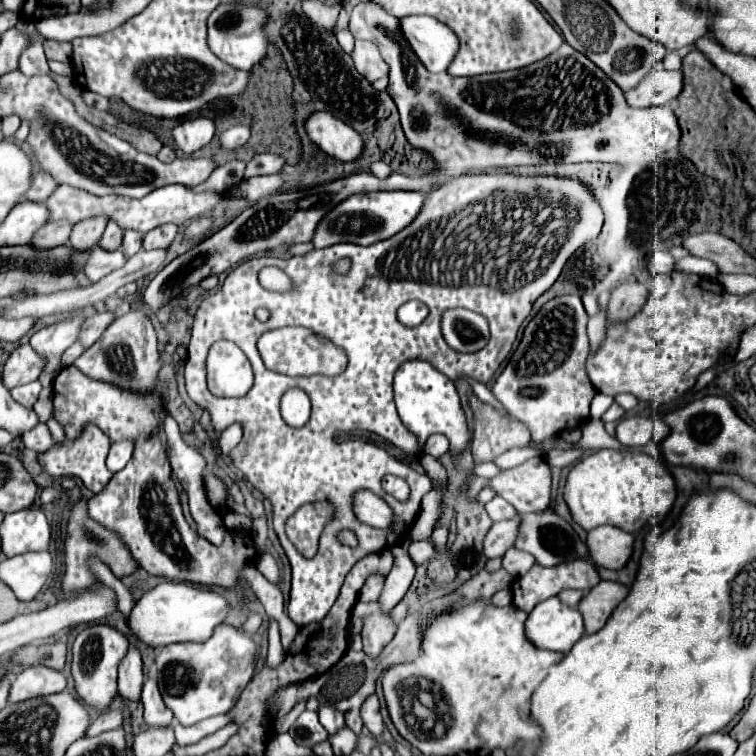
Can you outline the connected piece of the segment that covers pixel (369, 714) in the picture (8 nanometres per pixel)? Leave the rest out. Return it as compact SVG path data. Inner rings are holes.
M371 695L365 699L363 707L361 707L361 719L365 723L365 727L369 729L371 737L381 741L381 733L383 733L383 719L379 713L379 701L377 695Z

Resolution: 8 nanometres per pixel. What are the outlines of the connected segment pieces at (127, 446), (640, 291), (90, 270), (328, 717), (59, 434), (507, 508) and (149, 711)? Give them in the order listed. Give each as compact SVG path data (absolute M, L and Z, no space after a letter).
M131 441L111 443L109 455L107 455L107 467L109 467L109 471L111 471L111 473L121 471L121 469L129 463L131 453L133 453L133 443L131 443Z
M625 281L611 293L611 301L607 307L609 321L627 321L639 309L643 309L647 301L649 285L641 281Z
M95 247L93 253L91 253L89 263L85 265L85 271L87 271L87 277L91 281L97 281L97 279L109 275L111 271L123 267L125 263L127 263L127 255L125 255L125 251L121 247L115 249L113 253L107 253L105 249Z
M319 705L319 721L329 733L335 733L339 727L345 725L343 713L339 713L337 709L331 709L331 705Z
M51 417L51 419L47 421L47 427L49 427L49 431L51 431L51 435L53 435L53 441L55 441L55 443L65 443L65 441L67 441L65 429L63 429L63 425L61 425L55 417Z
M493 497L493 499L485 505L485 509L487 509L487 513L489 513L489 517L491 517L493 521L511 519L511 517L517 515L515 507L513 507L509 501L505 501L503 497Z
M147 677L141 693L141 701L145 707L145 721L149 727L167 727L173 723L173 713L163 703L163 697L159 693L157 681L153 677Z

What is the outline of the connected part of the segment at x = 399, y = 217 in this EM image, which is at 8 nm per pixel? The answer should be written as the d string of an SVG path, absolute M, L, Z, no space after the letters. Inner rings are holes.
M375 191L375 193L363 193L353 195L343 201L343 205L337 205L315 231L313 245L315 249L331 247L335 243L355 243L355 245L371 245L383 239L393 237L403 227L411 225L415 217L419 215L419 209L423 207L425 195L417 191Z

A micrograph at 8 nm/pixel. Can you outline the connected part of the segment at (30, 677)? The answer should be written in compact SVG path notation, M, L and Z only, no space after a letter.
M31 665L17 673L11 685L11 701L25 701L33 697L43 697L67 689L67 677L45 665Z

